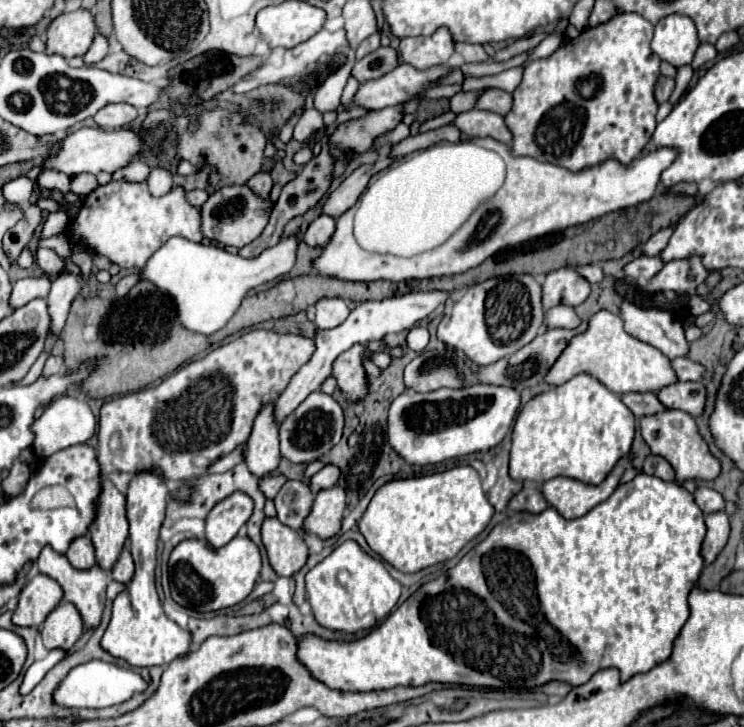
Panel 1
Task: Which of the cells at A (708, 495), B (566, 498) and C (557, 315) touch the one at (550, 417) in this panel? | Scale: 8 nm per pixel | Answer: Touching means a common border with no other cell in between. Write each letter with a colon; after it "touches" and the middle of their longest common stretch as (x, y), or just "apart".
A: apart
B: touches (582, 481)
C: apart

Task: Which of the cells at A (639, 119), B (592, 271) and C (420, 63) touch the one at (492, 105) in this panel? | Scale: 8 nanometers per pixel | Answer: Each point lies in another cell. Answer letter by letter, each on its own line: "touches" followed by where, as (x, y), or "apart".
A: touches (511, 105)
B: apart
C: apart

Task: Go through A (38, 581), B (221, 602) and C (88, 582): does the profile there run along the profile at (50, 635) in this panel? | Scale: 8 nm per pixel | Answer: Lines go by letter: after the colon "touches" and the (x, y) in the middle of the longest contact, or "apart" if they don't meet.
A: touches (50, 613)
B: apart
C: touches (77, 610)

